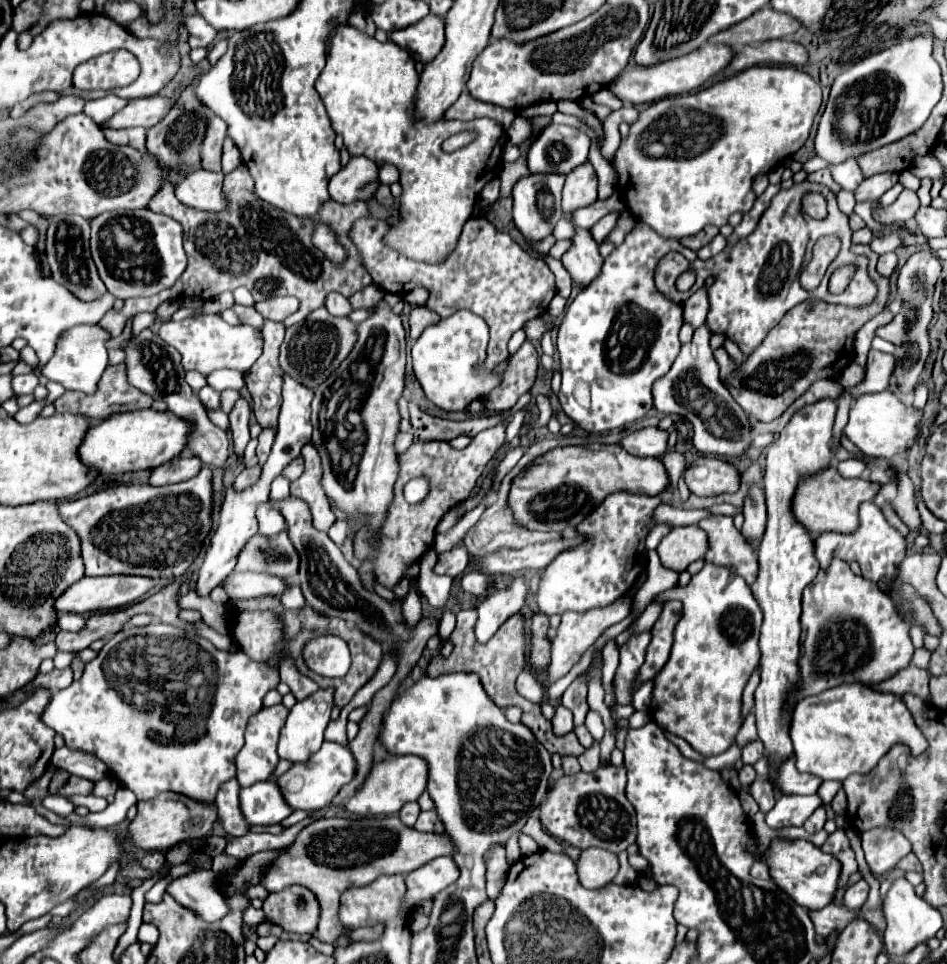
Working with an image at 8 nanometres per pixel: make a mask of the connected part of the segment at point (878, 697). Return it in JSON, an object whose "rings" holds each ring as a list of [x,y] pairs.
{"rings":[[[842,684],[818,696],[802,698],[792,716],[790,738],[798,770],[838,782],[850,774],[868,774],[894,744],[908,744],[912,756],[926,750],[926,740],[902,704],[902,698],[874,692],[864,684]]]}

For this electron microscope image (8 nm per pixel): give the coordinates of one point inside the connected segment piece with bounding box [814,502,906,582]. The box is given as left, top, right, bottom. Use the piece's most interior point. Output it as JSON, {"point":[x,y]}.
{"point":[878,548]}

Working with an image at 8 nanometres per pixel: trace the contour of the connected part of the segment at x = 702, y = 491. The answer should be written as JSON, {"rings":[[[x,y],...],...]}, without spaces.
{"rings":[[[698,456],[684,470],[686,486],[696,496],[716,496],[722,492],[736,492],[740,484],[738,470],[722,458]]]}

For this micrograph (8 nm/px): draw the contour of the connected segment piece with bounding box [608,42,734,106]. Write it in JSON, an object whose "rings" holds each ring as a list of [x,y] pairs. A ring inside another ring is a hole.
{"rings":[[[702,44],[702,48],[696,48],[694,52],[680,56],[678,60],[664,60],[662,64],[654,64],[654,68],[642,68],[642,66],[632,66],[630,70],[624,70],[622,74],[618,74],[612,84],[608,86],[608,90],[618,96],[622,102],[630,102],[630,104],[650,104],[654,100],[666,98],[666,96],[678,96],[690,90],[696,90],[702,86],[702,82],[706,82],[708,78],[712,78],[714,74],[722,72],[730,60],[734,58],[734,50],[726,44]]]}

